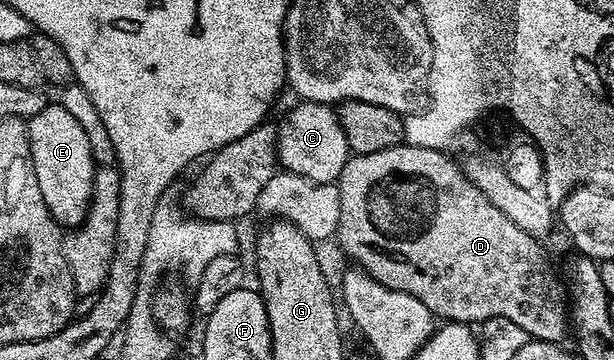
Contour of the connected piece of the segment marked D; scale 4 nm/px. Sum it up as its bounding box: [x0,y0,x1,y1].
[335,143,571,344]

